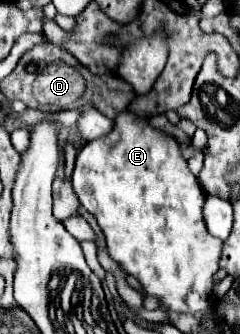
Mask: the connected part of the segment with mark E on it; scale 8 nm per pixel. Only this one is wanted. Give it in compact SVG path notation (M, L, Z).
M121 112L115 122L117 130L113 130L113 134L91 140L79 150L71 176L73 190L101 226L111 260L115 260L127 276L137 278L143 294L155 296L161 306L171 312L203 312L215 302L215 274L223 248L223 240L211 236L205 226L205 192L189 172L185 158L181 158L181 146L175 138L151 128L143 118L129 112Z

